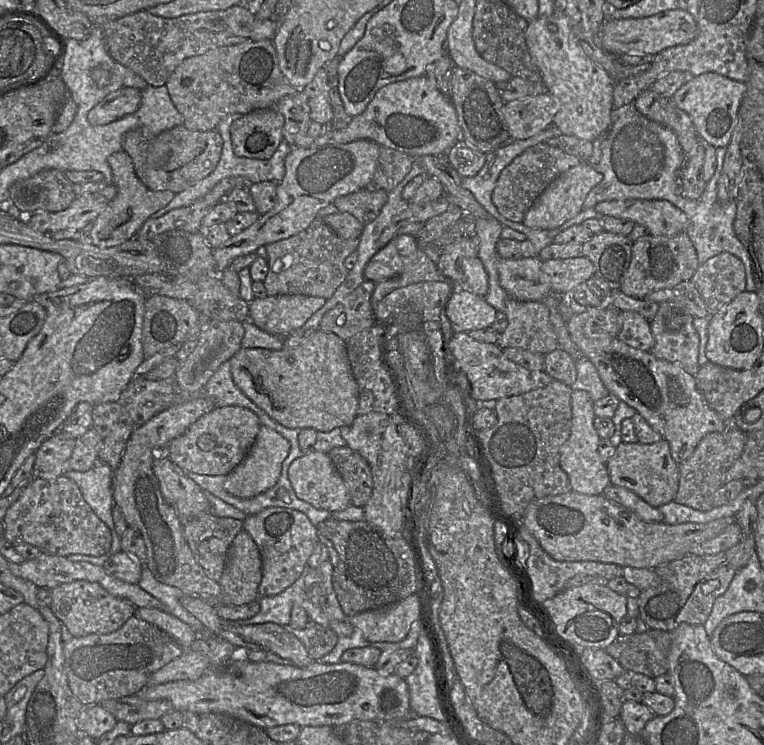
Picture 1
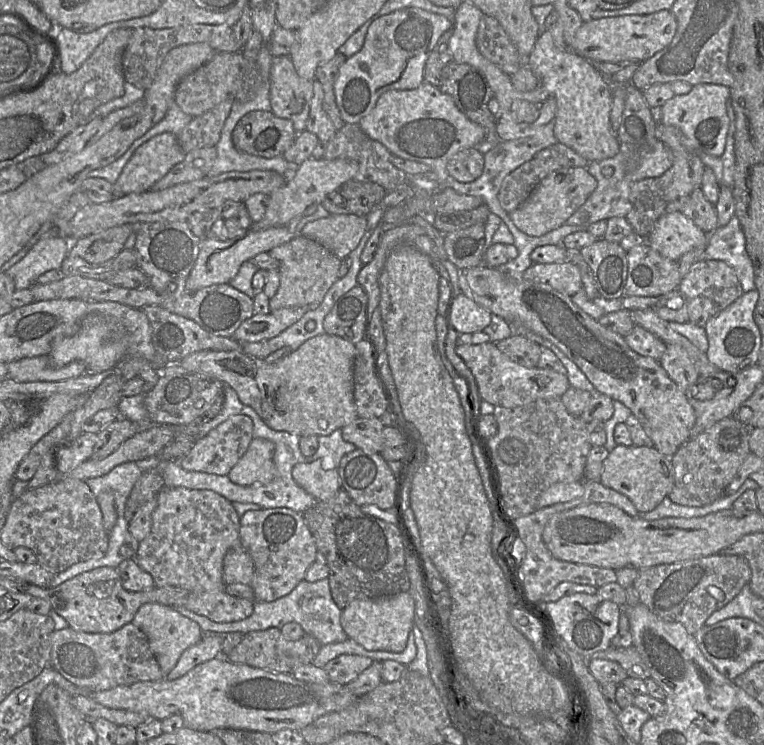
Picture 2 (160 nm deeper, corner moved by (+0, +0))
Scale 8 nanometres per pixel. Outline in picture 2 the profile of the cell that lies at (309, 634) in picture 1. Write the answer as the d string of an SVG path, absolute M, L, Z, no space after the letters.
M268 628L266 630L251 631L243 635L241 641L225 657L232 663L244 664L269 672L291 674L300 665L312 664L321 649L321 644L312 636L305 634L296 641L283 637L280 629Z

